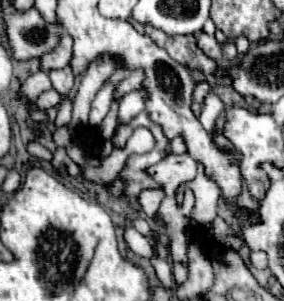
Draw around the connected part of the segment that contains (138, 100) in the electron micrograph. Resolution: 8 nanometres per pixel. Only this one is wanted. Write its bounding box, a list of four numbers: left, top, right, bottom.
[118,90,146,124]

